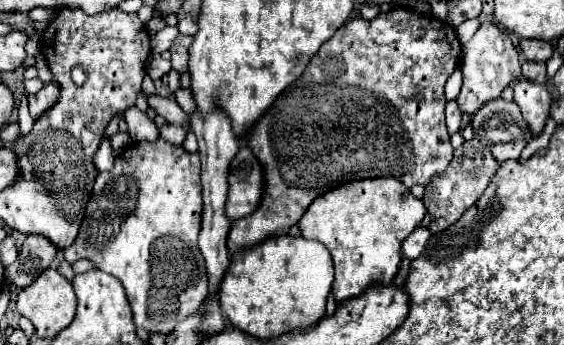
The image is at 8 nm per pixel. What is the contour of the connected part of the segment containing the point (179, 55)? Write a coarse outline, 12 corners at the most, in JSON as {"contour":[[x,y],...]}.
{"contour":[[177,35],[171,45],[171,65],[179,75],[187,71],[187,49],[193,37]]}

